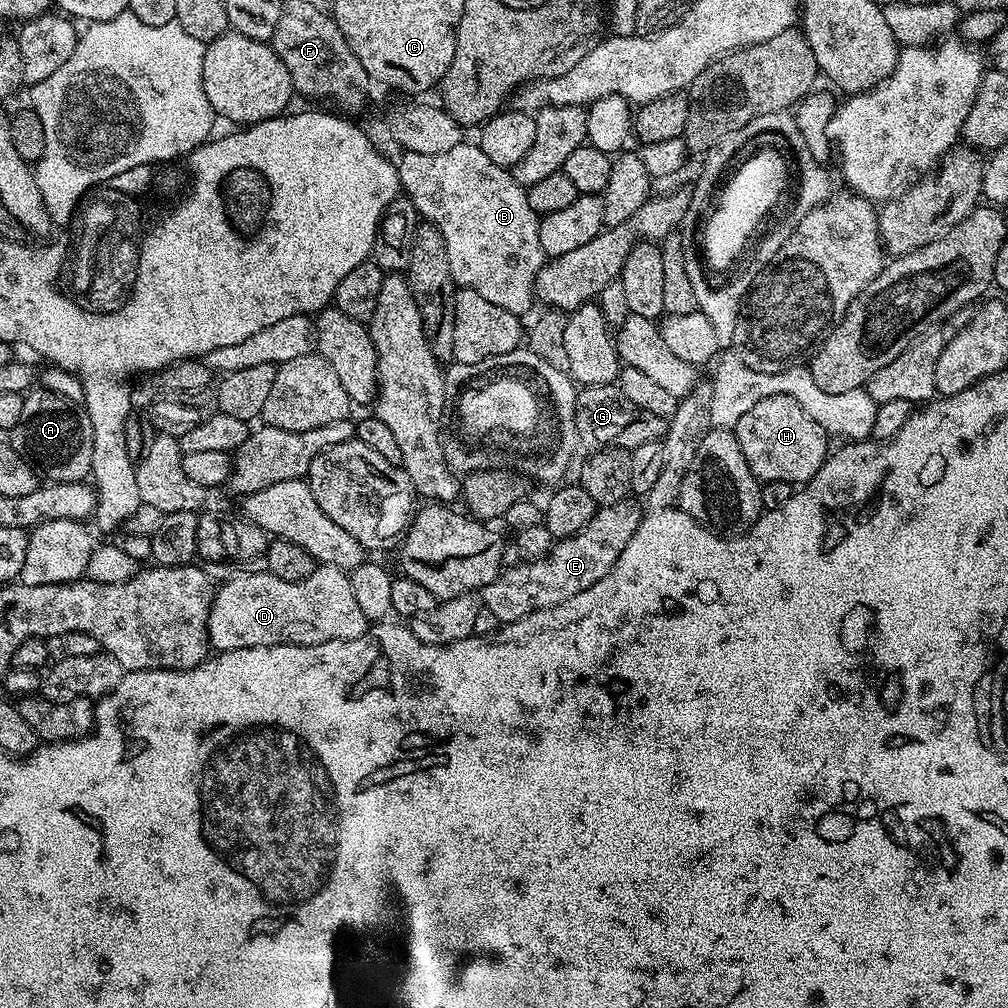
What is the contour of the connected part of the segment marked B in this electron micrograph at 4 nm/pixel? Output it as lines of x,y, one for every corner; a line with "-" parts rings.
462,142
454,150
442,154
404,152
396,164
403,195
416,208
417,217
437,228
446,242
446,258
450,258
450,274
460,288
469,288
482,298
523,317
534,305
538,270
546,263
540,241
540,221
530,206
525,185
519,184
511,171
486,158
479,143

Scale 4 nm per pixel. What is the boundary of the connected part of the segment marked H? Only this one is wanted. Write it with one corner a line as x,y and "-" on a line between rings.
793,396
762,398
739,418
734,431
750,470
761,482
769,480
803,486
830,455
828,433
818,426
815,415

